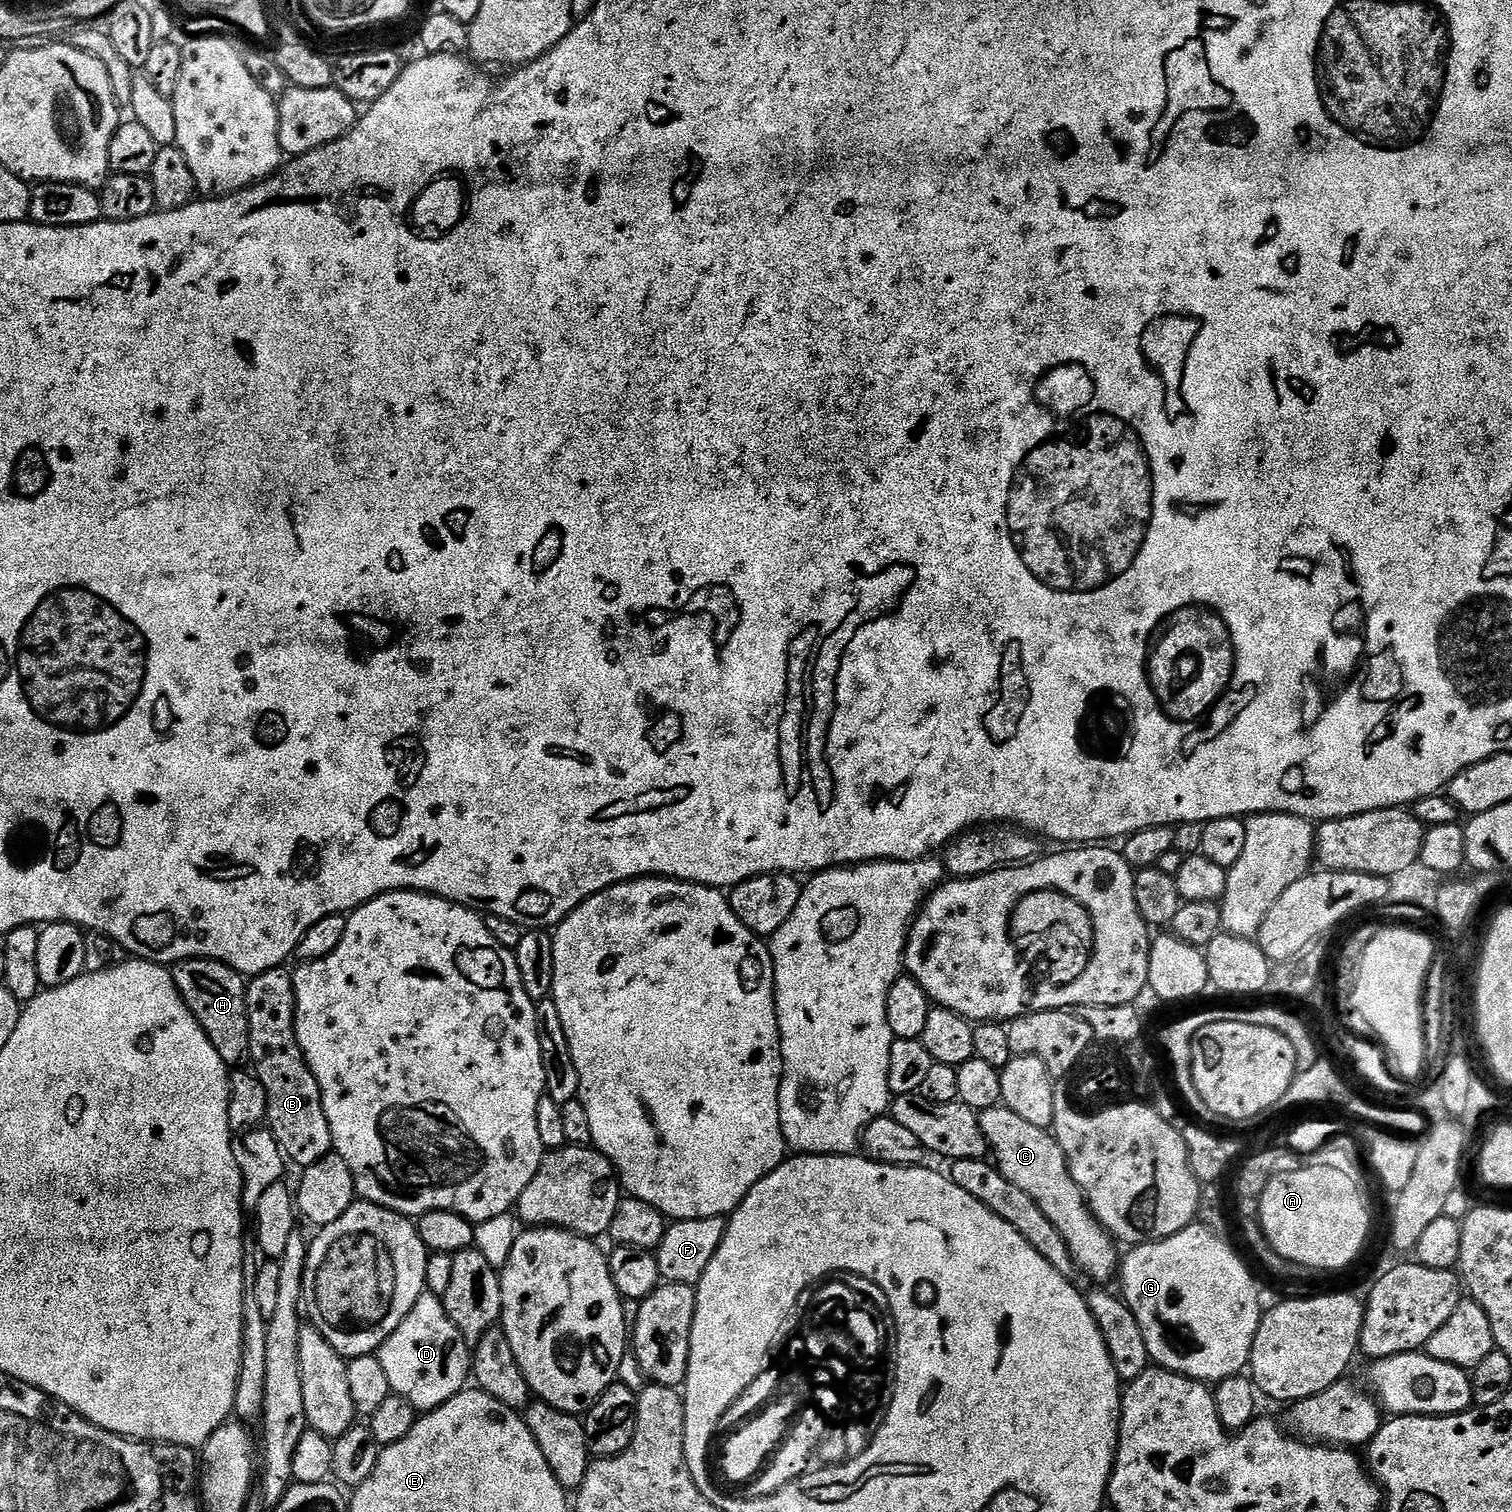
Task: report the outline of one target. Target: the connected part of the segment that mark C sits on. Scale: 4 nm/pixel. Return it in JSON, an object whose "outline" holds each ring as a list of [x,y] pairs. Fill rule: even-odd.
{"outline":[[[1003,1106],[988,1108],[979,1113],[982,1134],[988,1143],[988,1151],[1000,1173],[1018,1190],[1026,1190],[1038,1210],[1054,1222],[1058,1234],[1066,1242],[1077,1269],[1085,1272],[1092,1280],[1108,1280],[1117,1275],[1117,1241],[1108,1235],[1104,1225],[1096,1220],[1096,1215],[1088,1208],[1082,1190],[1068,1173],[1068,1163],[1062,1146],[1055,1135],[1047,1128],[1033,1126],[1032,1123],[1018,1118],[1014,1110]]]}

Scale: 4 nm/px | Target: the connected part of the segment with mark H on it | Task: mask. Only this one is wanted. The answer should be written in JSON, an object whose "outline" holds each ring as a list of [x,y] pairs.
{"outline":[[[183,960],[171,969],[174,986],[186,1002],[190,1014],[198,1018],[202,1030],[214,1042],[214,1050],[226,1061],[248,1052],[248,1015],[246,1014],[246,980],[217,960]]]}

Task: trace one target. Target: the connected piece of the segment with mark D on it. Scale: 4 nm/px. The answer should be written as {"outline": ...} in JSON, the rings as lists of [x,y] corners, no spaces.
{"outline":[[[425,1294],[414,1302],[410,1314],[402,1318],[398,1330],[382,1342],[378,1353],[386,1378],[392,1387],[393,1396],[406,1398],[417,1413],[433,1412],[442,1407],[450,1398],[465,1391],[473,1371],[473,1357],[470,1355],[469,1341],[450,1322],[441,1297]]]}

